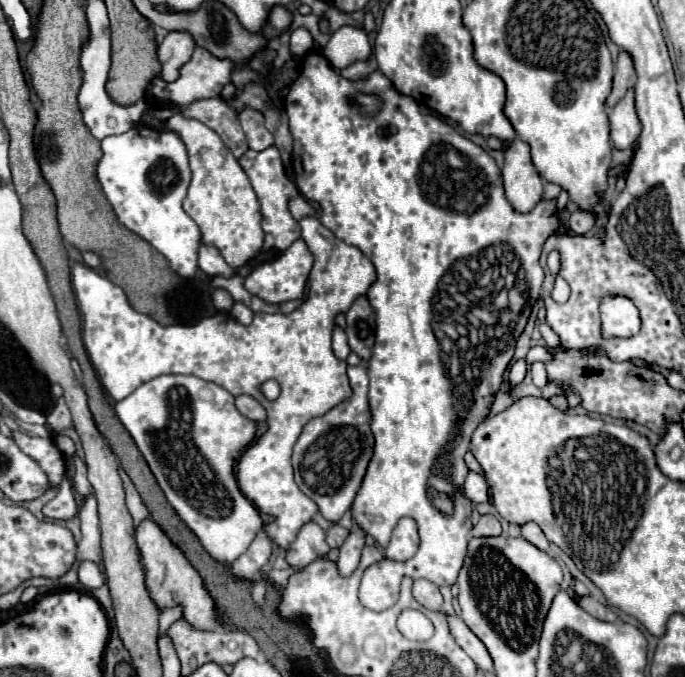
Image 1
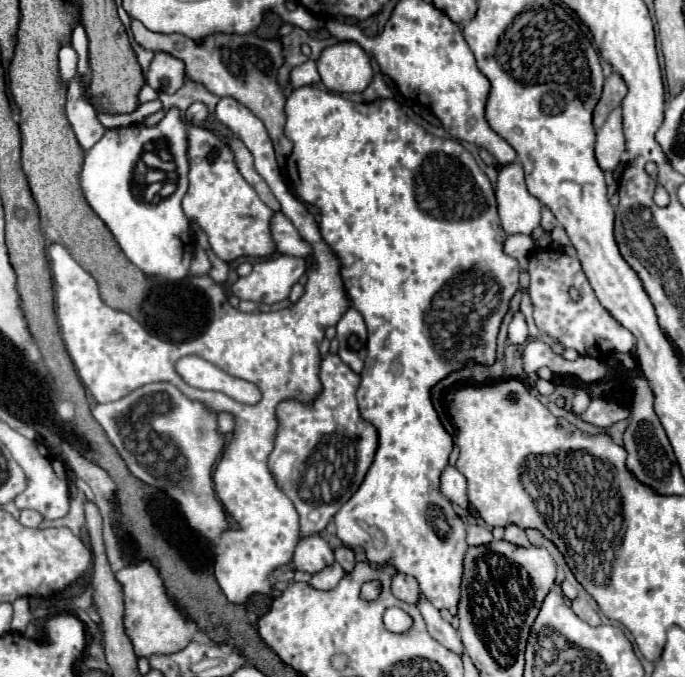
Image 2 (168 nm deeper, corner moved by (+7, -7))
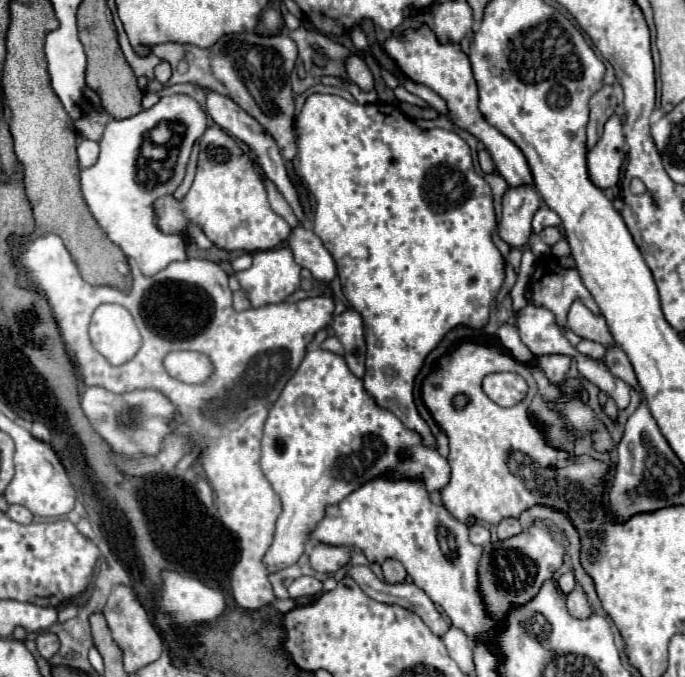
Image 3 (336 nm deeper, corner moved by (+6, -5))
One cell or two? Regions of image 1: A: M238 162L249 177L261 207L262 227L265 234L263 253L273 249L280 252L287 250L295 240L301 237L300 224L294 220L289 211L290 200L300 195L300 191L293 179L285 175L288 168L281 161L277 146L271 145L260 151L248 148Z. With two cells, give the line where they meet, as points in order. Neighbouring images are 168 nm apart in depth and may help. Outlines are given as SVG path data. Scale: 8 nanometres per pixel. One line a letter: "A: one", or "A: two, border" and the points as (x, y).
A: one

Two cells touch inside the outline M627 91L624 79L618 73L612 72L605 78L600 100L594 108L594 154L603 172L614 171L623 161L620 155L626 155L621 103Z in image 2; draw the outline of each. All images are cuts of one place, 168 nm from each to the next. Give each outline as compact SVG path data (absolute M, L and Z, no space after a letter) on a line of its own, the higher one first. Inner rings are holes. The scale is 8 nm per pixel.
M612 72L605 78L602 94L593 112L593 127L599 130L606 122L608 115L621 106L628 91L626 82L618 73Z
M621 106L612 111L606 122L599 130L595 130L594 154L598 166L605 171L614 171L626 155L625 138L623 132L623 109Z

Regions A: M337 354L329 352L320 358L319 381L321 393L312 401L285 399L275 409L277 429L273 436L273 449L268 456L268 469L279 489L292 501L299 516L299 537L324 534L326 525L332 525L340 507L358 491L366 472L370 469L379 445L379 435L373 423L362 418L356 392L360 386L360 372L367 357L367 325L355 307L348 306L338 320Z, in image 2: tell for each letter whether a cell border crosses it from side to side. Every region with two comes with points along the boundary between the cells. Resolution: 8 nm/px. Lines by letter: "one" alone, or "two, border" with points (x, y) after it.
A: two, border (336, 354), (346, 363), (358, 374)

